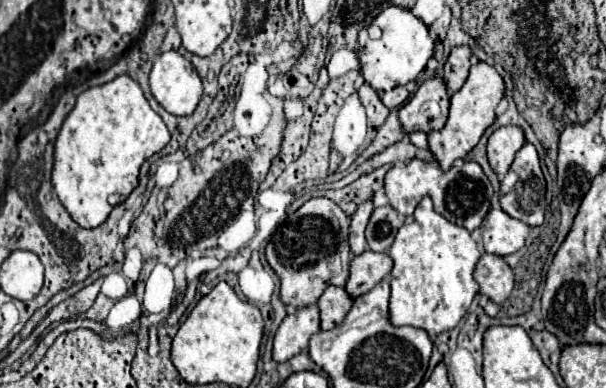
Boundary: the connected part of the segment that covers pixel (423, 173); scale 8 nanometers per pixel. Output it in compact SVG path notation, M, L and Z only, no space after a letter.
M412 159L410 163L394 165L386 177L384 177L384 189L386 197L390 199L390 205L400 213L400 215L412 215L416 205L424 195L430 195L434 201L434 211L444 215L454 225L462 225L468 231L474 231L480 227L482 219L486 217L490 209L490 199L492 199L492 185L488 177L484 175L482 167L474 161L464 161L456 163L448 173L442 173L438 163L434 161L420 161Z

